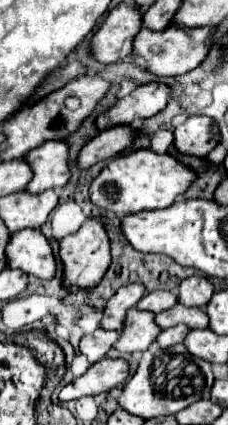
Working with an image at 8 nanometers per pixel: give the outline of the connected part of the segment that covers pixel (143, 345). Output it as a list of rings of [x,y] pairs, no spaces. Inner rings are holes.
[[[132,308],[124,318],[124,328],[120,330],[120,338],[112,348],[116,348],[120,354],[136,350],[144,352],[160,332],[162,330],[156,326],[152,312],[140,312]]]

